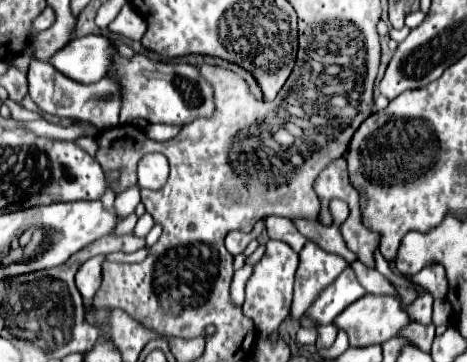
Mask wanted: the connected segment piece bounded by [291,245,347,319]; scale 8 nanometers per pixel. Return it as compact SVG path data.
M305 245L299 253L299 269L295 275L295 297L291 307L293 319L299 319L345 267L347 261L343 257L327 253L319 245Z

